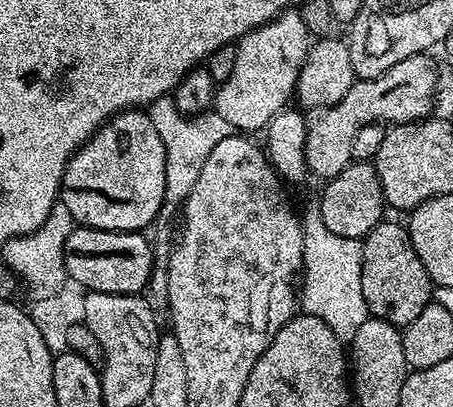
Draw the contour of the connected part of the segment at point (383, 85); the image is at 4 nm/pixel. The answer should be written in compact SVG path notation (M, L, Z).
M416 53L403 63L395 63L383 75L375 79L354 80L351 91L339 99L339 103L322 109L317 117L308 122L306 131L305 159L310 174L322 179L339 175L353 161L355 135L368 125L388 123L408 125L424 121L433 109L433 96L437 93L437 65L429 53Z

